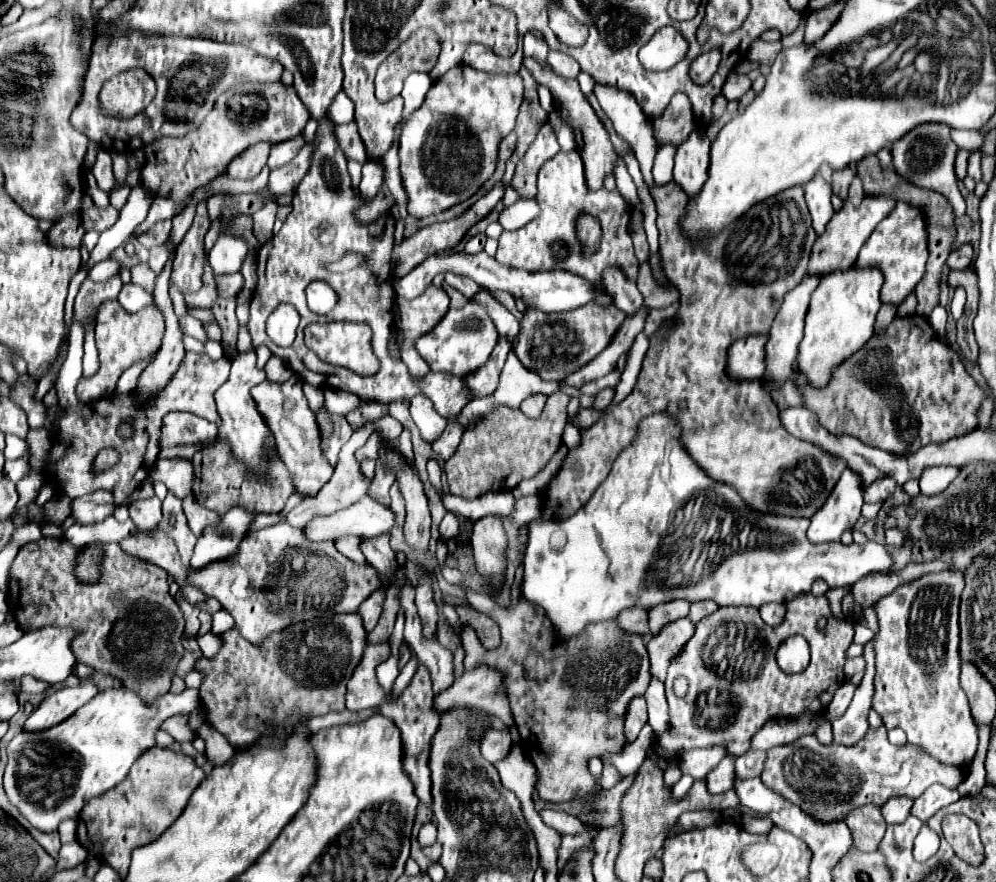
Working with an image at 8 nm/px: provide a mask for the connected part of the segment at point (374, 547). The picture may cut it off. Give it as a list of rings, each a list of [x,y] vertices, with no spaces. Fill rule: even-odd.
[[[379,535],[375,539],[361,541],[359,549],[363,551],[369,565],[379,569],[379,573],[385,573],[389,579],[393,579],[399,565],[397,565],[393,551],[389,547],[389,535]]]

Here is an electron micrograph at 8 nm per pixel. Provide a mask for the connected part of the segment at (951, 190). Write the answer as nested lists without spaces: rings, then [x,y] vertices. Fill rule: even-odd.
[[[921,125],[919,129],[907,133],[907,137],[901,137],[899,141],[895,141],[891,153],[893,153],[893,165],[901,177],[905,177],[909,183],[913,183],[917,187],[933,189],[933,191],[945,195],[949,199],[949,203],[953,205],[955,215],[963,217],[967,207],[965,207],[965,199],[961,197],[961,193],[957,189],[957,177],[955,177],[955,169],[953,169],[955,155],[959,149],[951,141],[949,133],[951,133],[951,129],[947,129],[947,125]]]

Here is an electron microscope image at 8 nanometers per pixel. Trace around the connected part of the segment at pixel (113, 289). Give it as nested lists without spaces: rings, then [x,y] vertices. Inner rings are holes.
[[[113,275],[109,281],[103,281],[103,283],[85,279],[85,283],[81,285],[81,289],[75,297],[75,317],[81,323],[85,323],[87,317],[95,317],[95,309],[99,309],[101,301],[117,299],[121,285],[123,283],[121,283],[119,275]]]

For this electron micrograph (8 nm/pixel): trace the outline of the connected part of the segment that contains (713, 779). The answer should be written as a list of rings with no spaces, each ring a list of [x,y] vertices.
[[[725,757],[715,769],[711,769],[705,777],[707,789],[711,795],[719,795],[731,789],[731,781],[733,781],[733,765],[735,759],[733,757]]]

